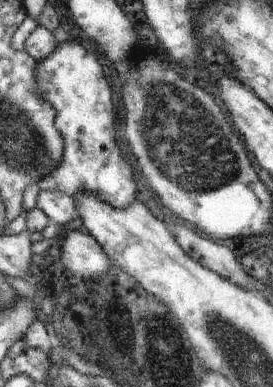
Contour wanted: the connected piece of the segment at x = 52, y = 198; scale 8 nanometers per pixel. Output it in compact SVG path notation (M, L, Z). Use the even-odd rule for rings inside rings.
M56 189L40 190L37 197L37 207L55 220L60 228L78 218L73 198L65 192Z

